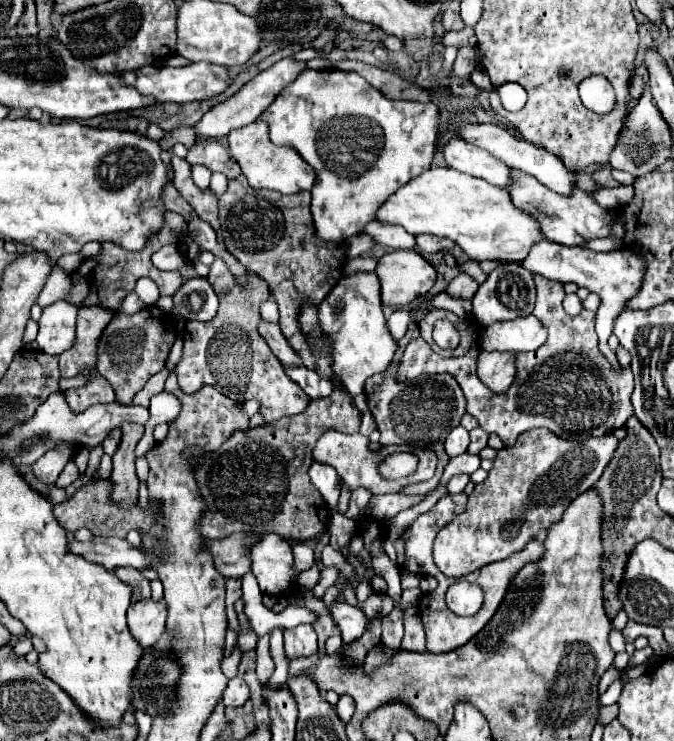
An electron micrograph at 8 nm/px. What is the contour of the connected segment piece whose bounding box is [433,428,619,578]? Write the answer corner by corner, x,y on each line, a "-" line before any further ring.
547,428
525,430
511,448
499,450
487,480
469,494
465,512
439,530
433,546
437,568
445,576
461,578
523,550
539,530
561,520
569,502
595,486
613,458
617,442
611,434
577,442
563,440

